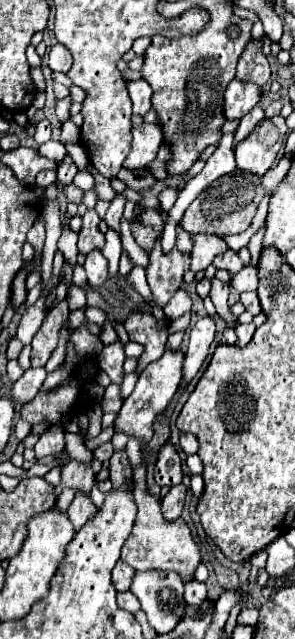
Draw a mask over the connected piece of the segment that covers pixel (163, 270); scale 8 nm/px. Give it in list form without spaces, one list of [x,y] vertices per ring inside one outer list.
[[[162,234],[154,240],[152,250],[148,252],[150,264],[146,266],[148,286],[152,290],[152,298],[158,308],[164,308],[168,300],[180,290],[184,274],[190,270],[190,254],[180,252],[178,248],[164,252],[160,246]]]

